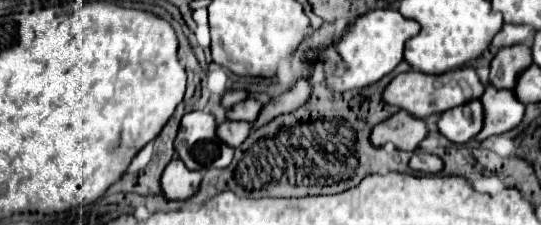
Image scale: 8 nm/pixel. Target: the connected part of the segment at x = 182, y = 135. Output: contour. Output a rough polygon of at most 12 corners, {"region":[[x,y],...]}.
{"region":[[207,110],[183,116],[175,150],[189,170],[225,168],[233,148]]}

